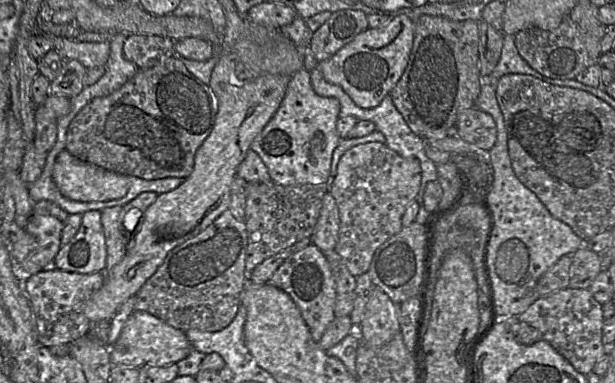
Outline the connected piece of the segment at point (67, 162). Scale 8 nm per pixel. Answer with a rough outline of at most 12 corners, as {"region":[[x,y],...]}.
{"region":[[63,150],[53,181],[68,199],[124,197],[130,177]]}

